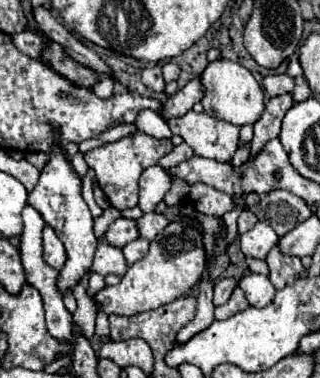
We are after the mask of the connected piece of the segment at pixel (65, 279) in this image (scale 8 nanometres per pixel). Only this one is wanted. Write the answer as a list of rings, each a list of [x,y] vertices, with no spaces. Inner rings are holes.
[[[55,147],[51,151],[51,161],[41,171],[41,179],[35,185],[35,189],[29,193],[29,205],[41,213],[43,221],[55,229],[57,237],[65,245],[67,261],[65,261],[63,269],[59,271],[59,277],[57,277],[57,289],[65,295],[91,269],[93,255],[95,255],[99,241],[93,235],[93,217],[89,213],[89,207],[81,197],[81,177],[75,173],[71,163],[63,157],[63,151],[59,147]]]

